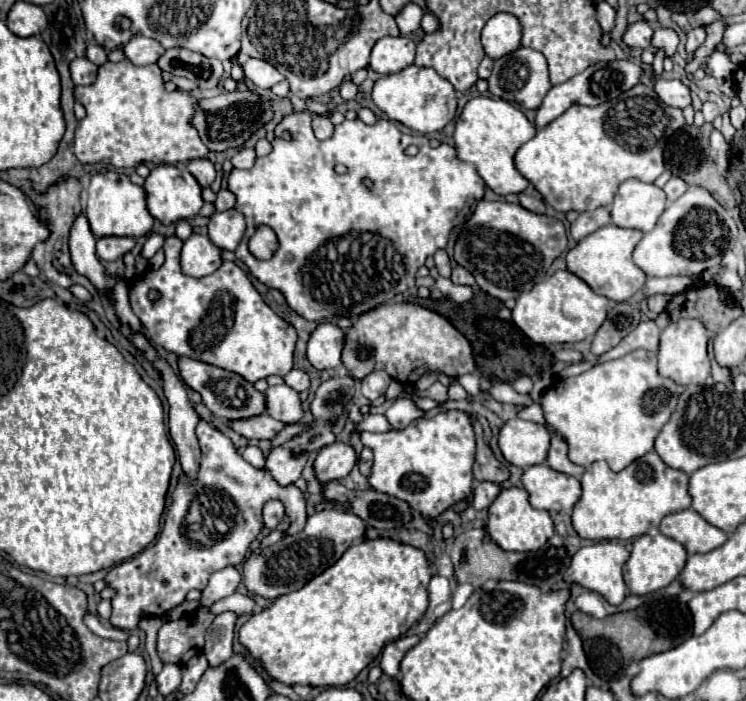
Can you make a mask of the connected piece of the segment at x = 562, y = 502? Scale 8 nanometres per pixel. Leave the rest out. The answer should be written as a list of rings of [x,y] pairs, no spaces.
[[[545,463],[525,469],[521,481],[523,487],[529,491],[529,503],[535,509],[545,511],[573,509],[581,497],[579,479],[553,471]]]

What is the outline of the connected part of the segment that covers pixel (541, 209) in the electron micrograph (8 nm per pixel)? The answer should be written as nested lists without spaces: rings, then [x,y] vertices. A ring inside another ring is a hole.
[[[519,193],[519,203],[529,209],[529,211],[535,211],[535,213],[545,213],[545,205],[541,199],[535,199],[535,197],[529,197],[525,193]]]

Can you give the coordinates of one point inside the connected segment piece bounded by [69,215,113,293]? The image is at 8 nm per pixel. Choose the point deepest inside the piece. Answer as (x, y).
(82, 243)

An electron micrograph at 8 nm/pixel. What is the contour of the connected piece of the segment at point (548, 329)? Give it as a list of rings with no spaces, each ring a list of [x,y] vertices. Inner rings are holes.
[[[557,271],[551,277],[537,283],[531,291],[525,291],[517,297],[517,303],[511,311],[515,325],[539,345],[559,345],[559,343],[577,343],[583,341],[601,327],[607,317],[609,299],[597,295],[581,277],[571,271]]]

